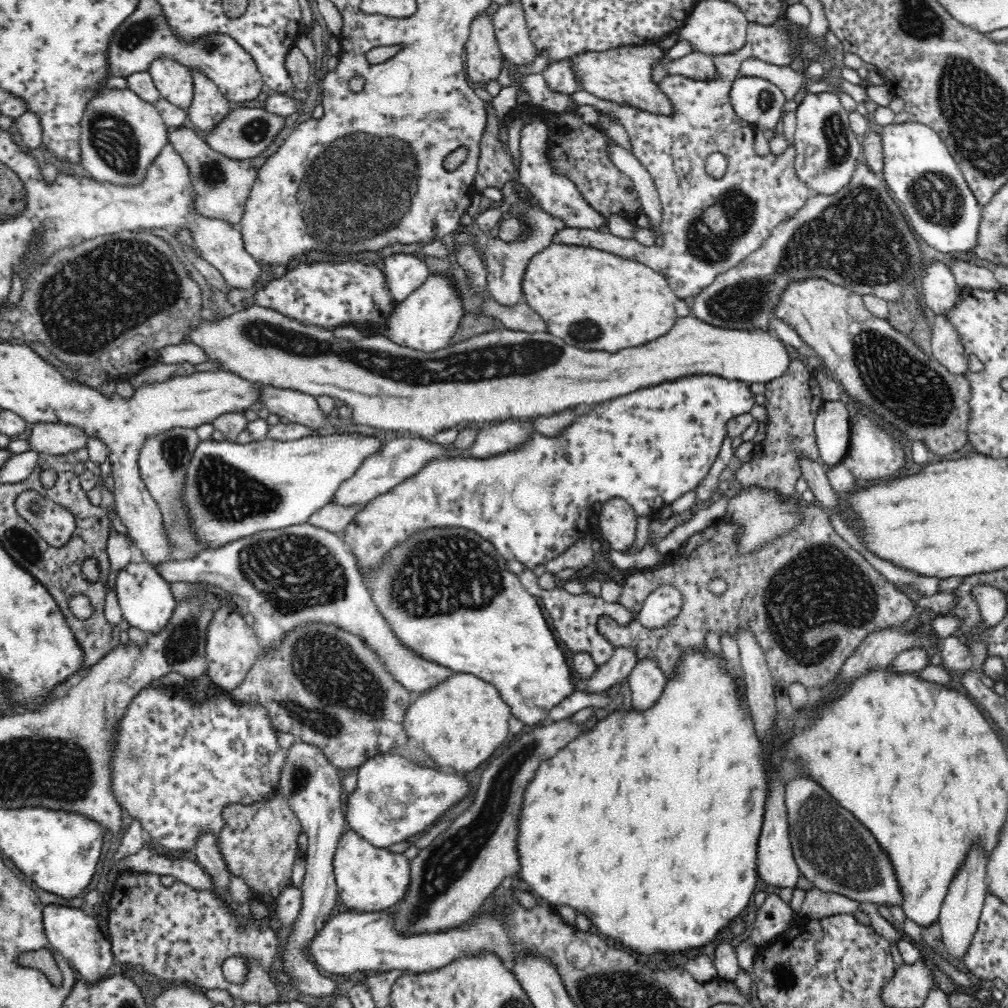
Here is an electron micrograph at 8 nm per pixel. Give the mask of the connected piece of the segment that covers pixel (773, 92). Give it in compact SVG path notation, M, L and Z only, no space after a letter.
M738 77L730 100L734 112L755 128L772 132L784 112L784 93L770 81L758 77Z

